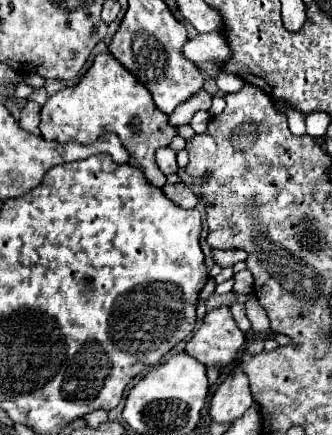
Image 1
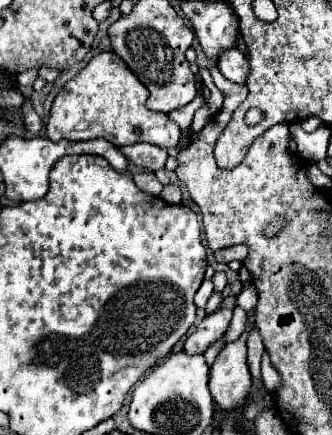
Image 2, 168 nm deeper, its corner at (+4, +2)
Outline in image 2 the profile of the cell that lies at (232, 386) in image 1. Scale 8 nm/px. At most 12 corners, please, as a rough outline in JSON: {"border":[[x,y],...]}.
{"border":[[248,333],[226,343],[210,367],[210,393],[224,411],[252,385]]}

